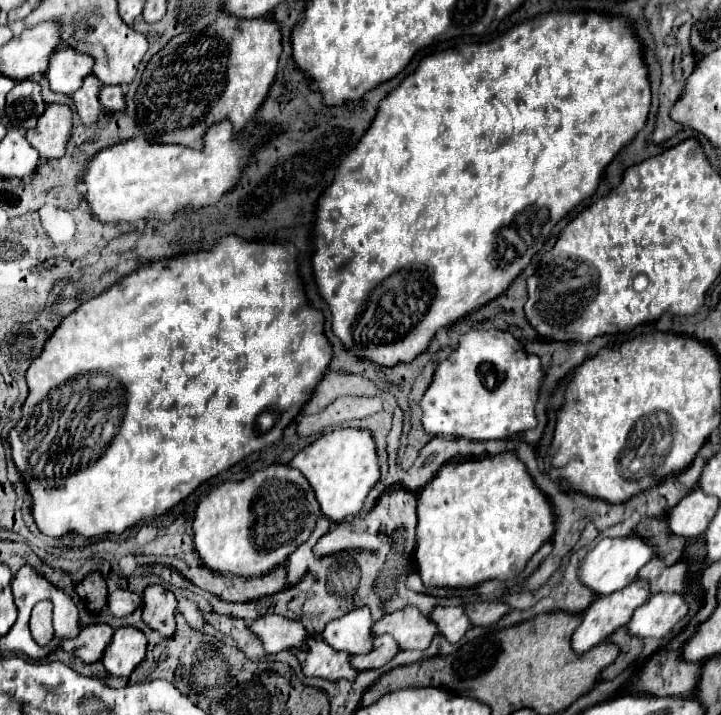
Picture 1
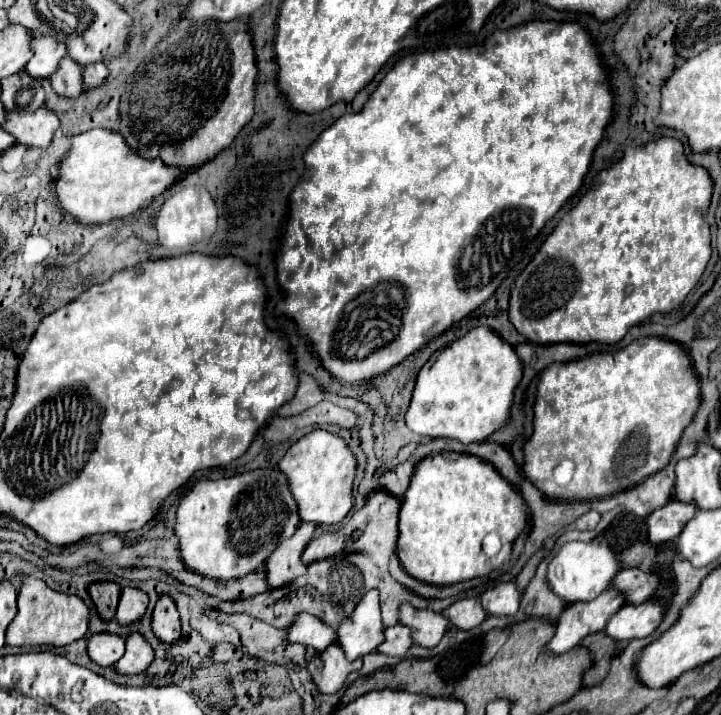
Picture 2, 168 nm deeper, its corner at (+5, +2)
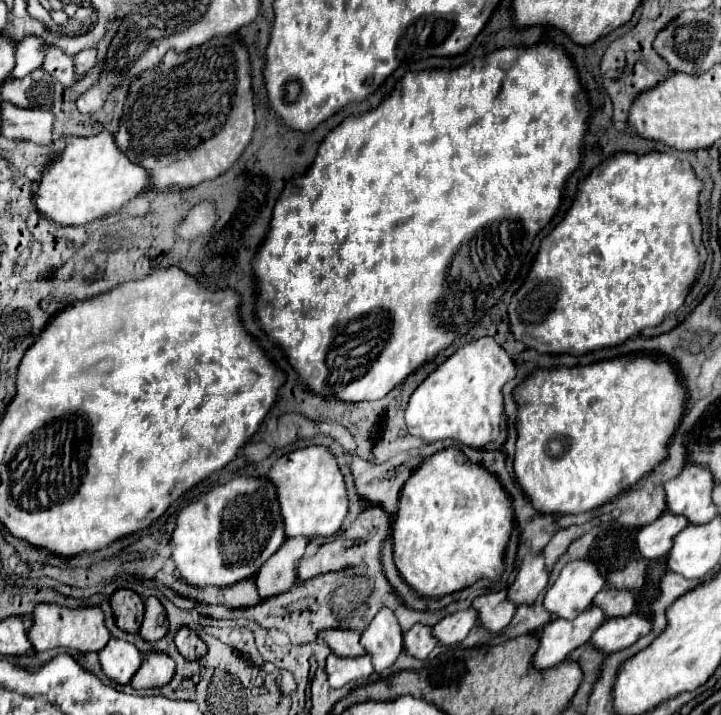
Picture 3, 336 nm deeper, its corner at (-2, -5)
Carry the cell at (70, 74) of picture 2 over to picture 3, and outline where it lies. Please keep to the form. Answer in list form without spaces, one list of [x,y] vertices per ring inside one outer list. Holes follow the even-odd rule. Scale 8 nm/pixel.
[[[47,45],[47,47],[45,47],[43,69],[49,71],[59,83],[63,83],[63,85],[67,85],[67,87],[77,81],[75,67],[73,67],[73,57],[69,57],[67,53],[63,53],[63,51],[61,51],[59,47],[55,47],[55,45]]]

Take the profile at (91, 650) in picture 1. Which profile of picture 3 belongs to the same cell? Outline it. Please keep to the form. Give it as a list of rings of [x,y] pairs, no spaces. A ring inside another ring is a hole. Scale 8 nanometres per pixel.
[[[111,639],[101,651],[99,651],[103,673],[113,679],[119,685],[127,685],[131,677],[139,671],[143,655],[133,643]]]

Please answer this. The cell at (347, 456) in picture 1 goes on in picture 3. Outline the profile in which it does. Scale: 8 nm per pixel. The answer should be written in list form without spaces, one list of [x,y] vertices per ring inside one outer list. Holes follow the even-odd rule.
[[[303,447],[279,457],[267,473],[267,479],[277,489],[281,517],[287,537],[329,537],[339,531],[347,515],[347,491],[335,457],[327,447]]]

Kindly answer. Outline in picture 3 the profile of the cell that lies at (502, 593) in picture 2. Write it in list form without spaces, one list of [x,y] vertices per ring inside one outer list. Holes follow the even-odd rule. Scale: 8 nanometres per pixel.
[[[543,551],[529,553],[521,563],[515,583],[509,587],[509,599],[515,601],[517,605],[533,603],[537,595],[547,587],[547,583],[549,583],[549,569],[545,567]]]

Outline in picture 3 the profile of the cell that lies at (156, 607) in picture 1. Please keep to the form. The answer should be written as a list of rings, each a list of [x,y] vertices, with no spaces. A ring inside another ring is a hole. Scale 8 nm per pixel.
[[[181,627],[175,635],[175,645],[179,649],[179,653],[189,659],[189,661],[195,661],[195,659],[201,659],[205,653],[207,653],[207,645],[199,639],[199,635],[195,631],[191,631],[189,627]]]

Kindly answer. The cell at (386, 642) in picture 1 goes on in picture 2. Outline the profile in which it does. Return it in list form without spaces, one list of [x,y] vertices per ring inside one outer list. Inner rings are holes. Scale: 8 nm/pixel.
[[[396,624],[392,628],[386,628],[384,636],[386,636],[386,640],[376,648],[378,654],[384,654],[384,656],[404,656],[406,650],[412,646],[412,640],[408,636],[408,628],[400,626],[400,624]]]

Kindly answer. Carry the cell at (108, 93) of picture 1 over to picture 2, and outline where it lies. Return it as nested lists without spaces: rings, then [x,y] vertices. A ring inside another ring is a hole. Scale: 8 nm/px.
[[[92,64],[88,68],[84,68],[84,86],[86,88],[98,88],[106,82],[110,70],[106,68],[106,64]]]

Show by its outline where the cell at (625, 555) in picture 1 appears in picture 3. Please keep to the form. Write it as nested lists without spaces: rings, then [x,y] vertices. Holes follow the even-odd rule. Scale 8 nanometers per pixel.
[[[587,559],[571,561],[563,567],[557,581],[547,589],[543,607],[557,619],[575,619],[583,613],[593,597],[605,587],[603,577]]]

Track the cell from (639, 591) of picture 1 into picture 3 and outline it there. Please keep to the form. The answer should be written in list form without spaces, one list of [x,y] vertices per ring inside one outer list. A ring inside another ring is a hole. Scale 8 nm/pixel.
[[[589,607],[583,615],[563,621],[555,619],[547,623],[539,635],[539,649],[533,655],[533,665],[539,671],[551,669],[561,663],[573,649],[587,643],[591,631],[605,621],[605,615],[599,607]]]

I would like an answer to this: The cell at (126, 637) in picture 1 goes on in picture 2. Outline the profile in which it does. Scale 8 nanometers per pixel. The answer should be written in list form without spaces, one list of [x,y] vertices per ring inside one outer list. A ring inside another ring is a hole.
[[[132,632],[126,636],[126,652],[114,664],[114,668],[118,674],[140,674],[150,666],[152,660],[154,660],[152,646],[144,640],[142,634]]]

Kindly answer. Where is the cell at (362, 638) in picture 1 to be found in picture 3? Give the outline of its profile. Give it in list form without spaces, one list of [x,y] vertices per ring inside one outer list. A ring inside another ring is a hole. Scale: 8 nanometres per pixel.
[[[381,609],[371,625],[361,635],[363,647],[373,657],[373,667],[377,673],[389,669],[397,657],[403,653],[403,631],[395,615],[387,609]]]

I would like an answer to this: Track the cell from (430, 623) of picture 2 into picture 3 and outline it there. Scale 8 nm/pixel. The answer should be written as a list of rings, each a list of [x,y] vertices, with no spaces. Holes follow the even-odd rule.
[[[469,607],[465,611],[455,611],[433,627],[433,635],[443,645],[461,643],[469,635],[469,631],[477,625],[477,621],[479,621],[479,615],[477,615],[477,609],[473,609],[473,607]]]

